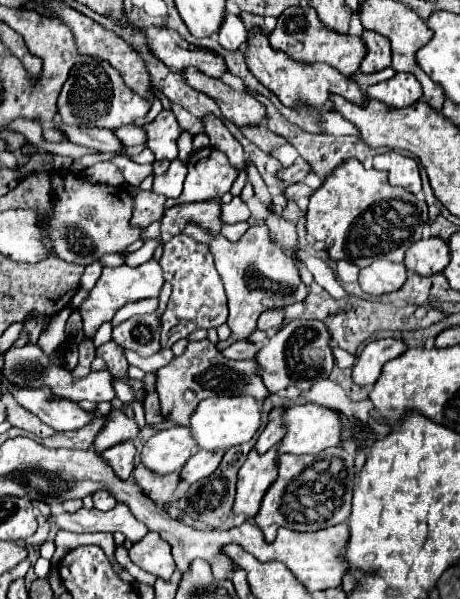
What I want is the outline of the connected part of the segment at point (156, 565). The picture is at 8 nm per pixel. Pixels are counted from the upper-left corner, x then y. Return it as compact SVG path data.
M149 532L141 542L135 542L131 546L129 558L133 564L143 568L145 572L163 580L171 580L175 572L171 546L165 540L161 540L159 534L153 534L153 532Z

